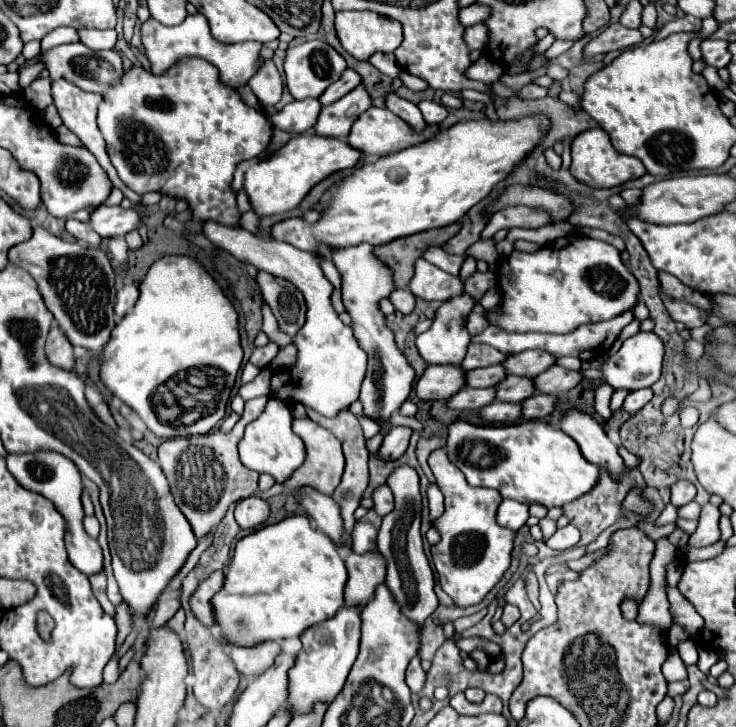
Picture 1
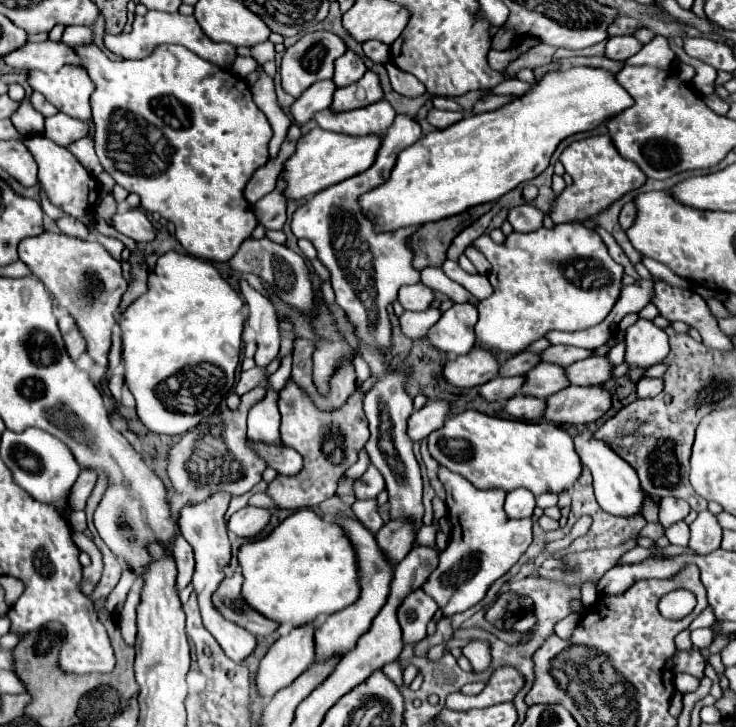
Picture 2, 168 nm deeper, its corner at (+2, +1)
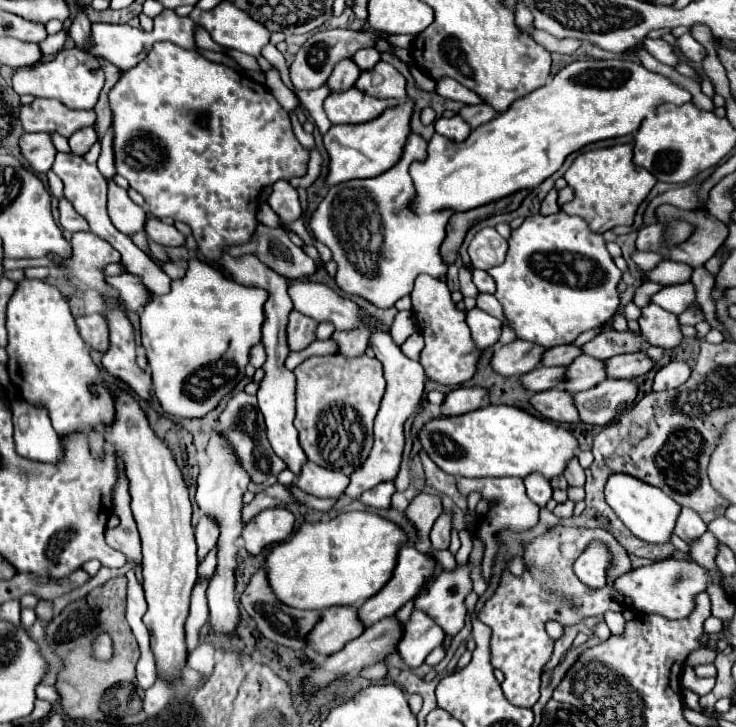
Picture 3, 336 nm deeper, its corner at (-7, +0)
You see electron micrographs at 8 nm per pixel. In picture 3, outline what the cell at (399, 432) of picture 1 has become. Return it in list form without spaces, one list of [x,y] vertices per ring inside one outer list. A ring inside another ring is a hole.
[[[457,388],[447,394],[441,408],[441,416],[457,416],[477,410],[487,398],[487,394],[489,392],[485,388]]]

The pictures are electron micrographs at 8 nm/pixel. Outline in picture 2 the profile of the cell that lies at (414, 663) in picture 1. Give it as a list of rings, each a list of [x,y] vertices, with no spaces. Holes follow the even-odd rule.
[[[394,661],[394,663],[388,663],[388,665],[384,665],[382,667],[382,671],[398,685],[398,687],[402,687],[404,685],[404,679],[402,679],[402,665],[398,663],[398,661]]]

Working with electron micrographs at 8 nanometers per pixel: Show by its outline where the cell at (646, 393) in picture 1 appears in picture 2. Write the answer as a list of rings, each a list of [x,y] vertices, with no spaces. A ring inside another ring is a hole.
[[[640,379],[638,381],[638,391],[636,395],[640,399],[646,399],[646,397],[654,397],[662,391],[662,379]]]

